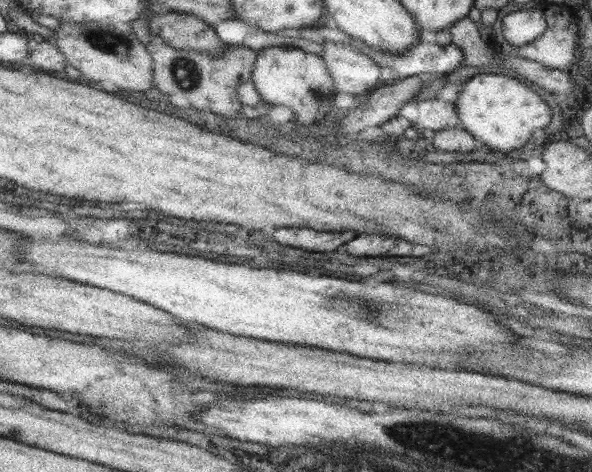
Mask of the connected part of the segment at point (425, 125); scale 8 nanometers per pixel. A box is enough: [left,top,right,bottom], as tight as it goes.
[414,98,459,133]

